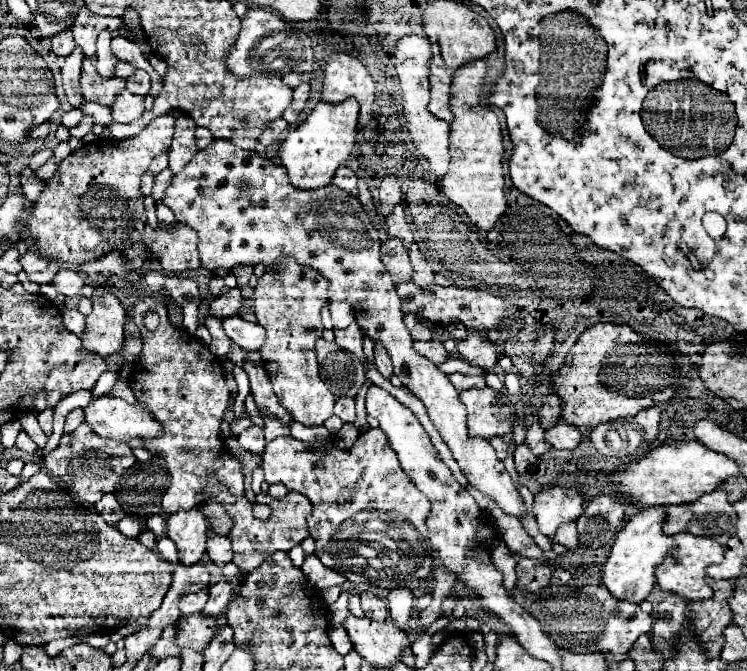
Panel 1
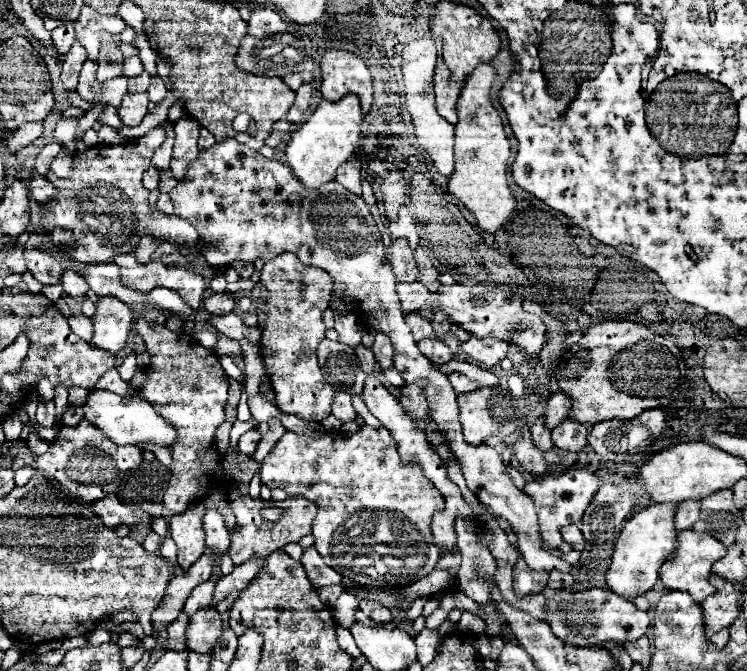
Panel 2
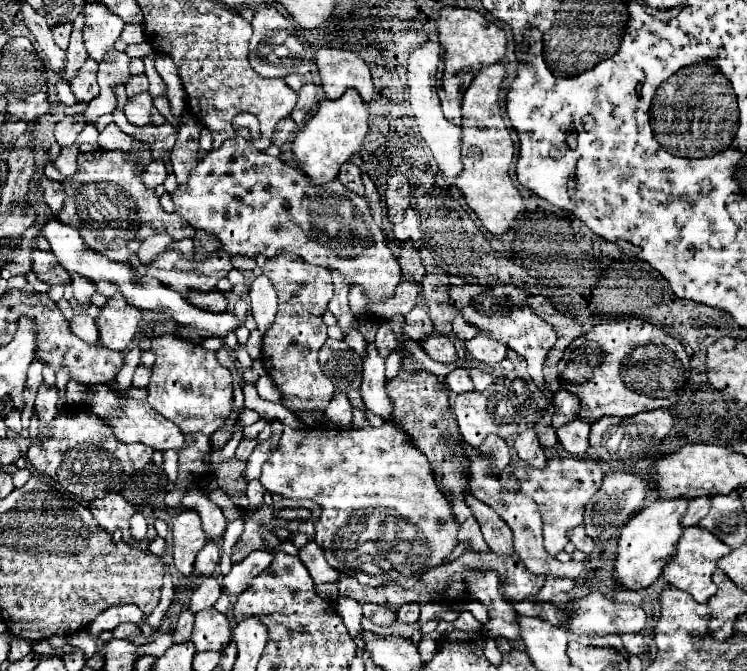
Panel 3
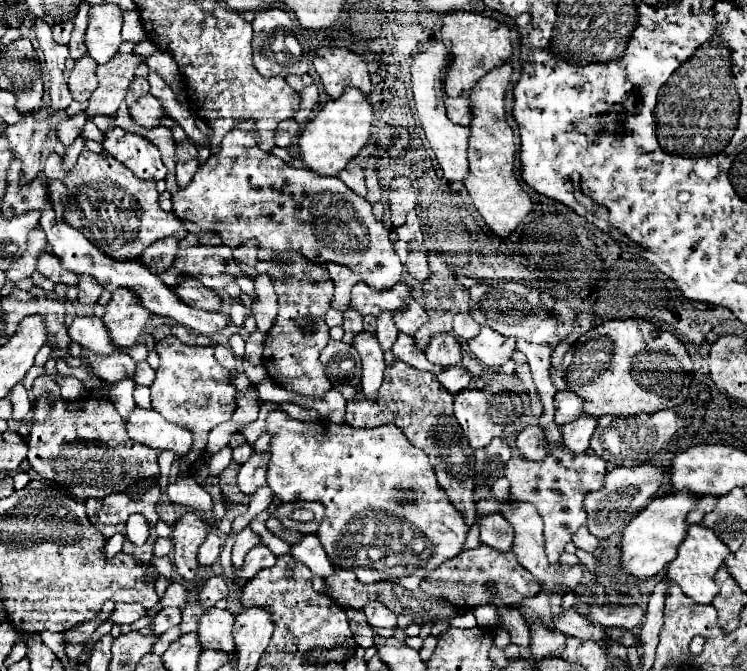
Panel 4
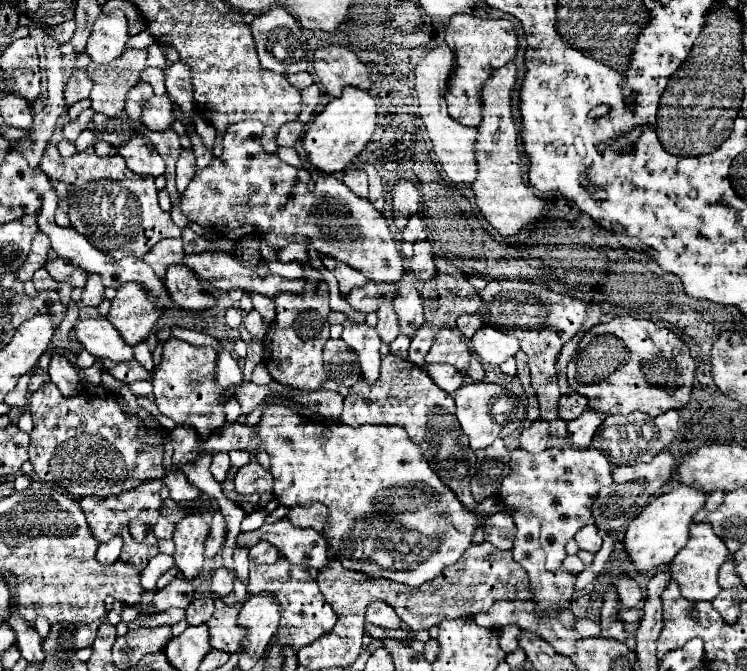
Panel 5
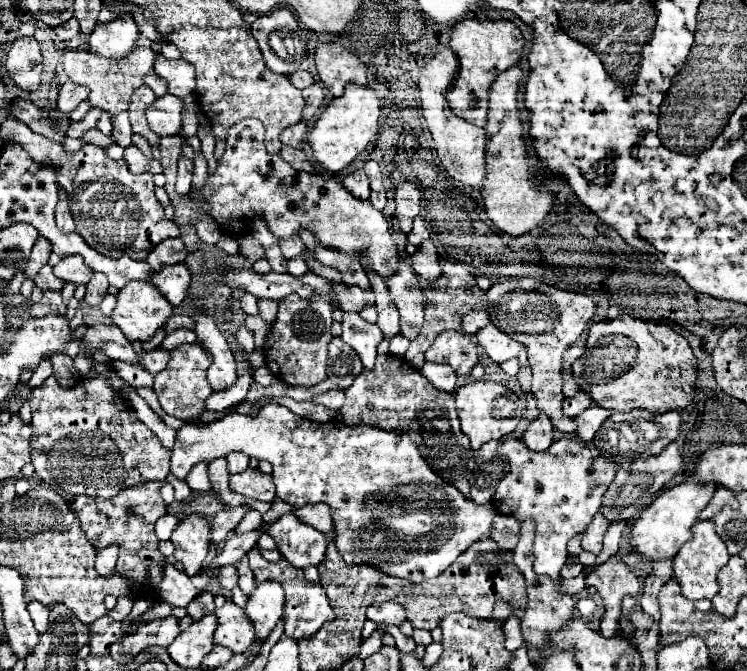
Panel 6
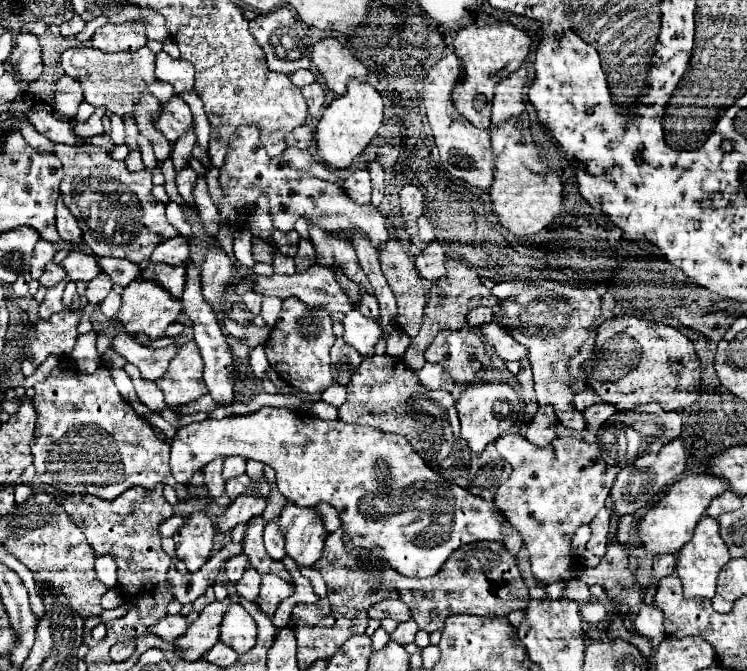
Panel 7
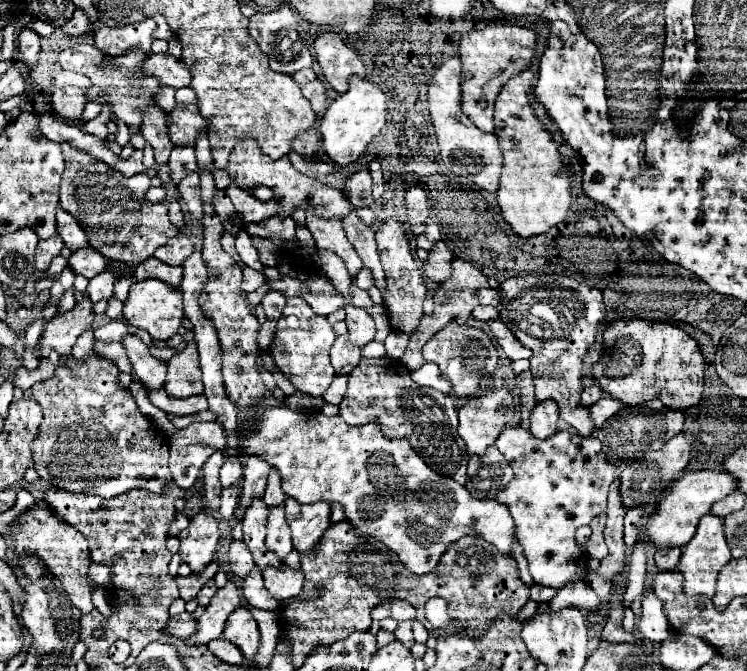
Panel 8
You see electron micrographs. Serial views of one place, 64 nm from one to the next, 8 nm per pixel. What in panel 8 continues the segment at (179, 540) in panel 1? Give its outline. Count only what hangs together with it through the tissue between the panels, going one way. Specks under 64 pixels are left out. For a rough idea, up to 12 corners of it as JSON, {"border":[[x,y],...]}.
{"border":[[200,512],[180,534],[182,562],[200,572],[220,542],[214,516]]}

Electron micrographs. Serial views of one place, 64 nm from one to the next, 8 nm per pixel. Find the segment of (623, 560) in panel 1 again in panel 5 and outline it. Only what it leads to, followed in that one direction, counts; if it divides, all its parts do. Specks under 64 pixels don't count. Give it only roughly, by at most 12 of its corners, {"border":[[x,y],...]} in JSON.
{"border":[[686,484],[654,498],[628,524],[638,572],[670,564],[706,494]]}

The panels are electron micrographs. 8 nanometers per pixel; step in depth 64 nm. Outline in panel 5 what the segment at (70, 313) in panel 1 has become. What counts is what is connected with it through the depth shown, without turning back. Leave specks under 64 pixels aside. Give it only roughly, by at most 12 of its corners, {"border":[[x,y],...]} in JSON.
{"border":[[106,318],[78,320],[72,332],[84,350],[116,362],[132,348]]}

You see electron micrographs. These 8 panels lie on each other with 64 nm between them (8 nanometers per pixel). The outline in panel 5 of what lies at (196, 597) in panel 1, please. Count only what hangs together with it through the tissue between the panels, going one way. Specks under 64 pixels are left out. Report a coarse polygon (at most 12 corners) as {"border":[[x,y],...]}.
{"border":[[216,570],[208,596],[224,598],[232,592],[234,576]]}

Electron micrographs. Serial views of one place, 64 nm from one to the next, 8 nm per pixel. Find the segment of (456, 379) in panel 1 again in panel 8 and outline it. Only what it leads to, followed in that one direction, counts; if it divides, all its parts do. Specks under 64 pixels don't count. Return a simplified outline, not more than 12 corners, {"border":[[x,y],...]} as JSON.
{"border":[[424,364],[410,376],[418,386],[444,394],[452,390],[436,364]]}

